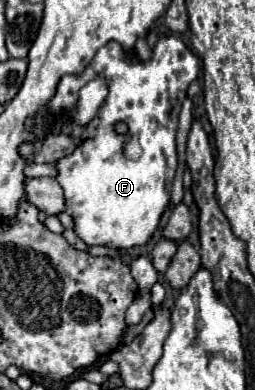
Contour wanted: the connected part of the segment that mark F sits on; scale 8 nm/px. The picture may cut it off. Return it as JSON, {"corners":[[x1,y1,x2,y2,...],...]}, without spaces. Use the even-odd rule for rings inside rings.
{"corners":[[168,36,162,38,152,54,150,62,140,62,136,56,128,56,122,52,120,44,108,42,102,46,90,66,84,70,80,76,64,76,58,84,56,96,52,98,50,110,52,112,62,112,70,110,76,102,76,92,80,86,94,76,104,76,108,80,108,98,100,106,98,120,94,126,86,128,84,140,82,140,82,126,74,124,64,124,58,126,56,132,66,132,76,136,82,144,72,152,72,156,66,156,56,162,58,176,56,180,60,182,66,198,66,212,74,218,76,234,88,244,88,246,110,246,118,250,130,250,134,246,142,246,150,240,154,230,160,224,160,218,168,206,170,190,168,190,168,178,166,170,168,166,176,166,176,128,178,128,178,114,182,108,182,102,187,97,187,89,194,78,198,76,198,58,184,46,182,40],[114,122,126,122,128,124,128,134,116,134,114,132],[132,142,138,142,140,146,140,156,132,158,128,156,128,146]]}

